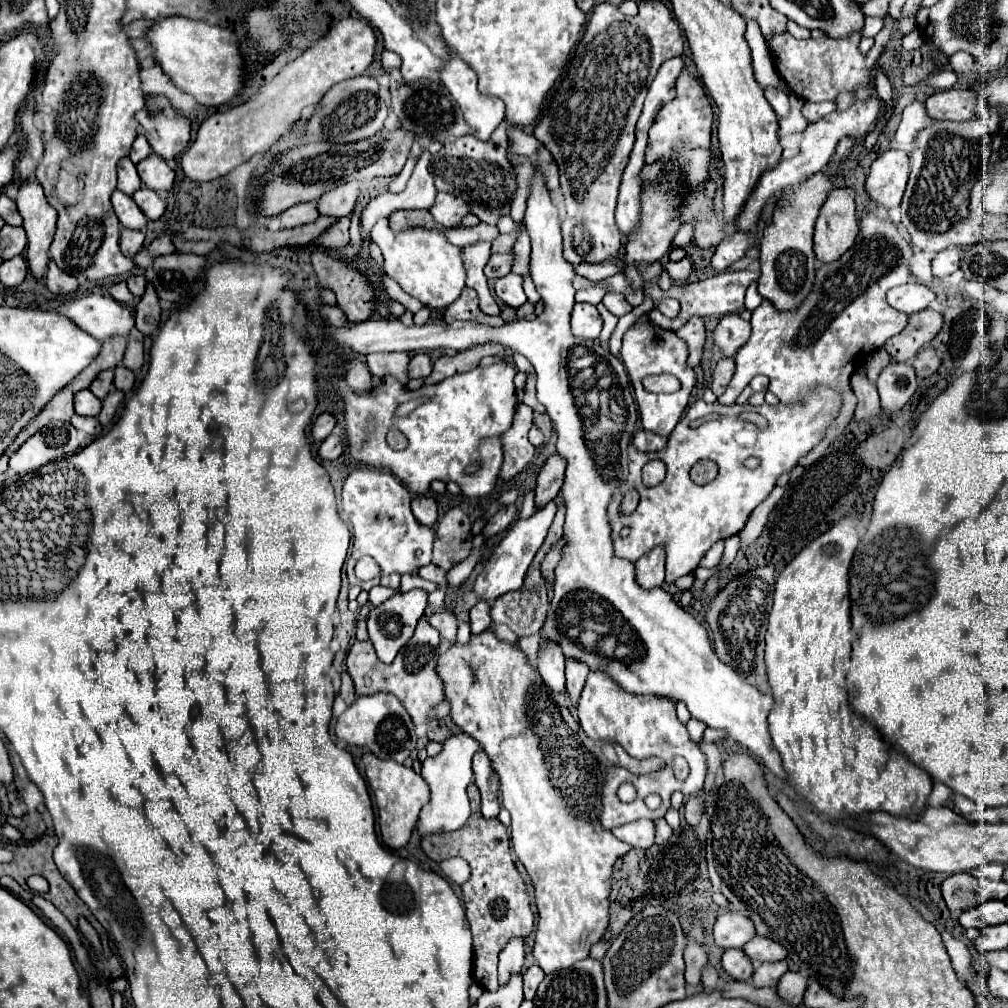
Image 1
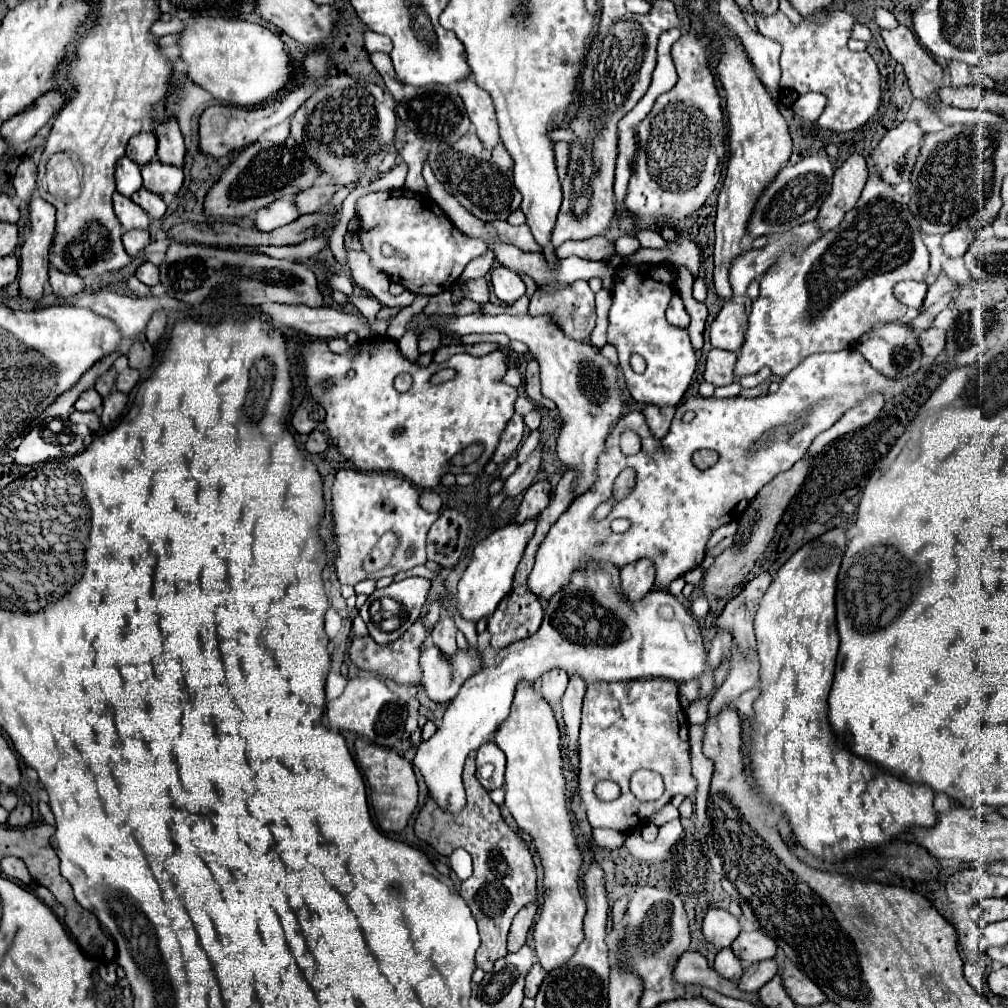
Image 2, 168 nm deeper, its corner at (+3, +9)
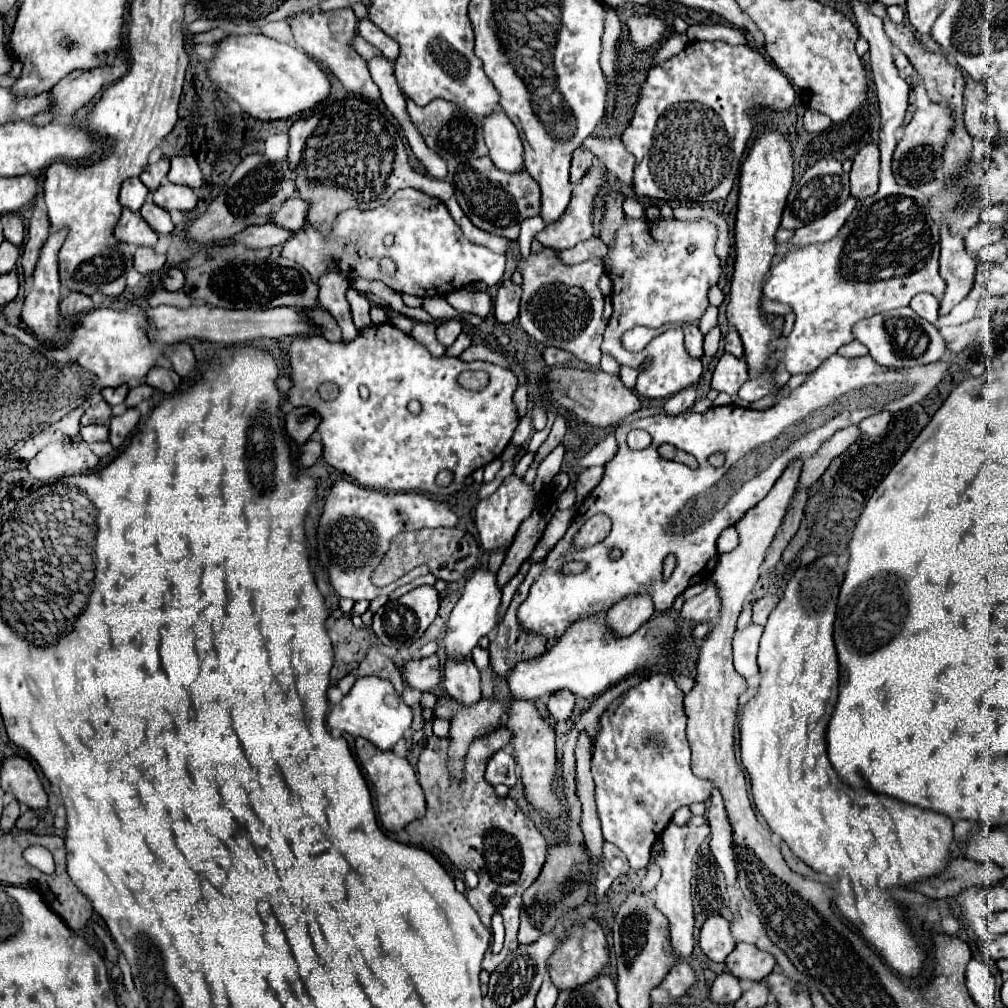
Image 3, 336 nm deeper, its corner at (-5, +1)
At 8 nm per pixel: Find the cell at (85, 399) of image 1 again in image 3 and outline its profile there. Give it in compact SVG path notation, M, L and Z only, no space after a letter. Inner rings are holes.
M102 399L96 405L92 405L84 415L82 415L82 425L92 425L92 423L108 423L112 417L112 407Z

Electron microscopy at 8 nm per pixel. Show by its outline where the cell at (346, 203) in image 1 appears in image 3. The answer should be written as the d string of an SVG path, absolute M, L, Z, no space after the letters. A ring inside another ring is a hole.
M300 197L284 201L284 205L278 209L276 217L272 219L276 225L286 227L290 231L300 231L306 225L306 213L308 213L308 201L302 201Z

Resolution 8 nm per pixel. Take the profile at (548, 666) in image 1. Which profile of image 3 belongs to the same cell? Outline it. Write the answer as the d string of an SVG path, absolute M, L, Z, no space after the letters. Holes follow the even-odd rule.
M558 691L550 695L548 711L556 721L566 721L574 711L574 693L570 691Z

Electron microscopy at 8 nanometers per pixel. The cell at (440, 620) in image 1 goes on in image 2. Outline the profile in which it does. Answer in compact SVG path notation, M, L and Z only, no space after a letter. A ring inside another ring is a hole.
M444 617L442 621L436 623L436 627L432 629L430 637L432 637L432 643L442 651L444 657L452 657L456 655L458 647L456 647L456 625L450 617Z

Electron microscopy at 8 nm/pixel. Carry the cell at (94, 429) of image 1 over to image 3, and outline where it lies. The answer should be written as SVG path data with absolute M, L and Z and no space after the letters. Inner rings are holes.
M90 425L90 427L82 427L80 435L86 443L94 443L94 441L108 441L108 427L106 425Z

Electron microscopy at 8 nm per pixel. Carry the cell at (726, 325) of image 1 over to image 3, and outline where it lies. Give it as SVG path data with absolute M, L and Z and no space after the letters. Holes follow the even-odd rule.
M730 327L726 339L724 339L724 349L726 353L734 355L734 357L742 357L744 355L744 347L742 347L742 341L740 341L740 335L734 327Z

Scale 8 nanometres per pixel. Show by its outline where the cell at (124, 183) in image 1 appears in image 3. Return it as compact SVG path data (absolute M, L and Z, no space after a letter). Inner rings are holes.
M132 177L132 179L126 179L122 183L122 191L120 191L120 203L132 211L140 211L140 207L146 203L148 199L148 189L146 185L138 179L138 177Z

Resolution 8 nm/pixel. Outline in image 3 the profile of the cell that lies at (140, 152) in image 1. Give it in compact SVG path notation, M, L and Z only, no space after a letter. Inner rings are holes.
M162 157L160 161L156 161L156 163L152 163L152 165L146 165L146 169L144 169L144 173L140 175L140 179L144 181L144 185L146 185L150 191L154 191L154 189L166 179L168 165L170 165L168 157Z

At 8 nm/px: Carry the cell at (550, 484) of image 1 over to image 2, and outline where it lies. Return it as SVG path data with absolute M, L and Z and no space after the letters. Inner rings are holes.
M530 485L518 507L516 523L524 523L528 519L538 517L550 503L550 491L552 491L552 485Z

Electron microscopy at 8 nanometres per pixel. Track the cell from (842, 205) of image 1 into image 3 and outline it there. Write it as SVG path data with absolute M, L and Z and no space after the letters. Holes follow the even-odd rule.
M870 143L858 151L850 171L850 195L858 201L874 195L878 191L878 173L880 173L880 155L878 145Z

